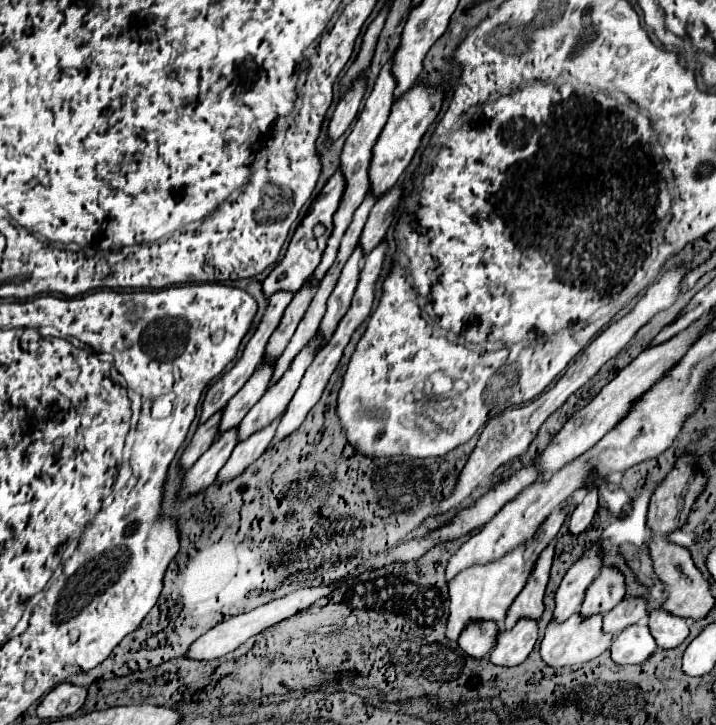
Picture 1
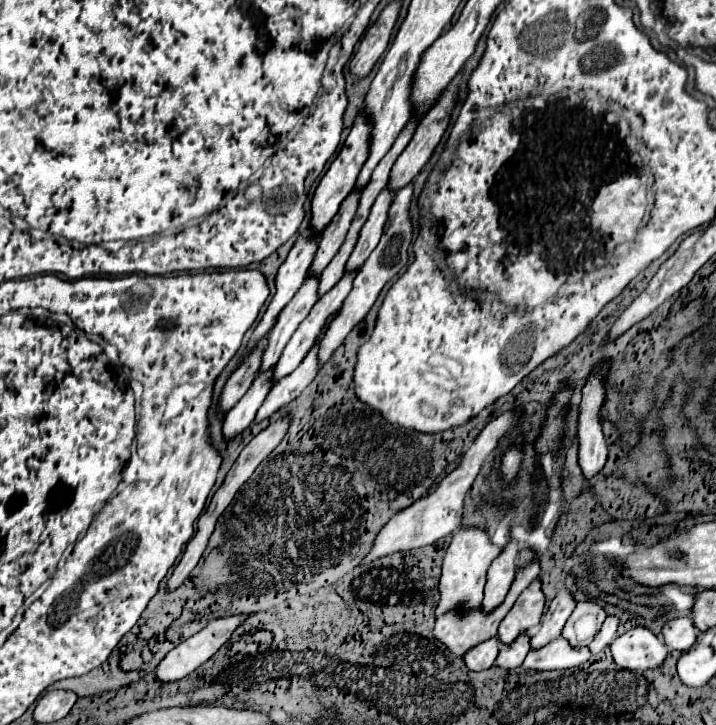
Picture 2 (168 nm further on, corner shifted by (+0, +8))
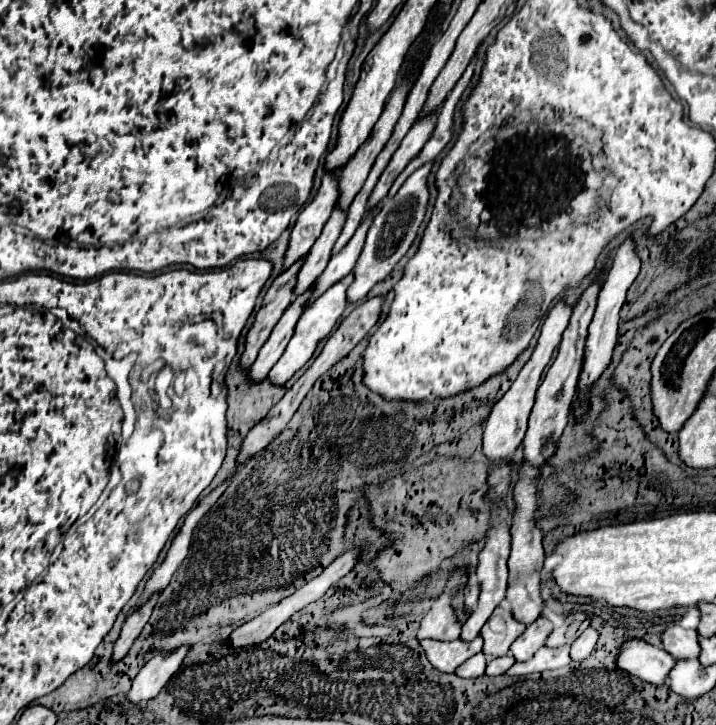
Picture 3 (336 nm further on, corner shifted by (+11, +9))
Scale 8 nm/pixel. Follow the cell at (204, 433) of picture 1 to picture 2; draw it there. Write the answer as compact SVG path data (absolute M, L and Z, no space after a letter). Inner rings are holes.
M267 337L255 347L255 351L233 371L233 375L227 379L221 395L219 395L219 411L221 411L221 417L231 409L235 407L235 403L247 393L247 389L251 387L253 379L255 379L255 373L259 369L259 363L261 363L261 353L267 345Z

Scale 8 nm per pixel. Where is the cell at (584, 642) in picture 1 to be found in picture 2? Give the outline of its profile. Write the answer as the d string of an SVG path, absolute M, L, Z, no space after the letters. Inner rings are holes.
M563 637L553 639L547 647L541 647L539 651L531 649L529 655L523 661L523 667L527 669L569 669L577 667L579 663L585 663L591 657L589 647L573 647Z

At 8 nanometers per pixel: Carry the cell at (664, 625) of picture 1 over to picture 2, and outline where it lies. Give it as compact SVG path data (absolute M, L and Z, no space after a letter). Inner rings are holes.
M677 617L671 619L663 625L661 629L663 633L663 641L669 649L677 649L677 651L687 651L693 647L697 633L695 633L695 625L689 617Z

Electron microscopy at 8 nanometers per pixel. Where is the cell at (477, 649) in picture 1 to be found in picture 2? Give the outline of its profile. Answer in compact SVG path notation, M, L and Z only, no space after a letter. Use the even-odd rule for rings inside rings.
M495 635L487 639L487 643L479 643L479 647L473 647L471 651L467 651L463 659L471 671L485 671L495 663L497 653L499 653L499 639Z

